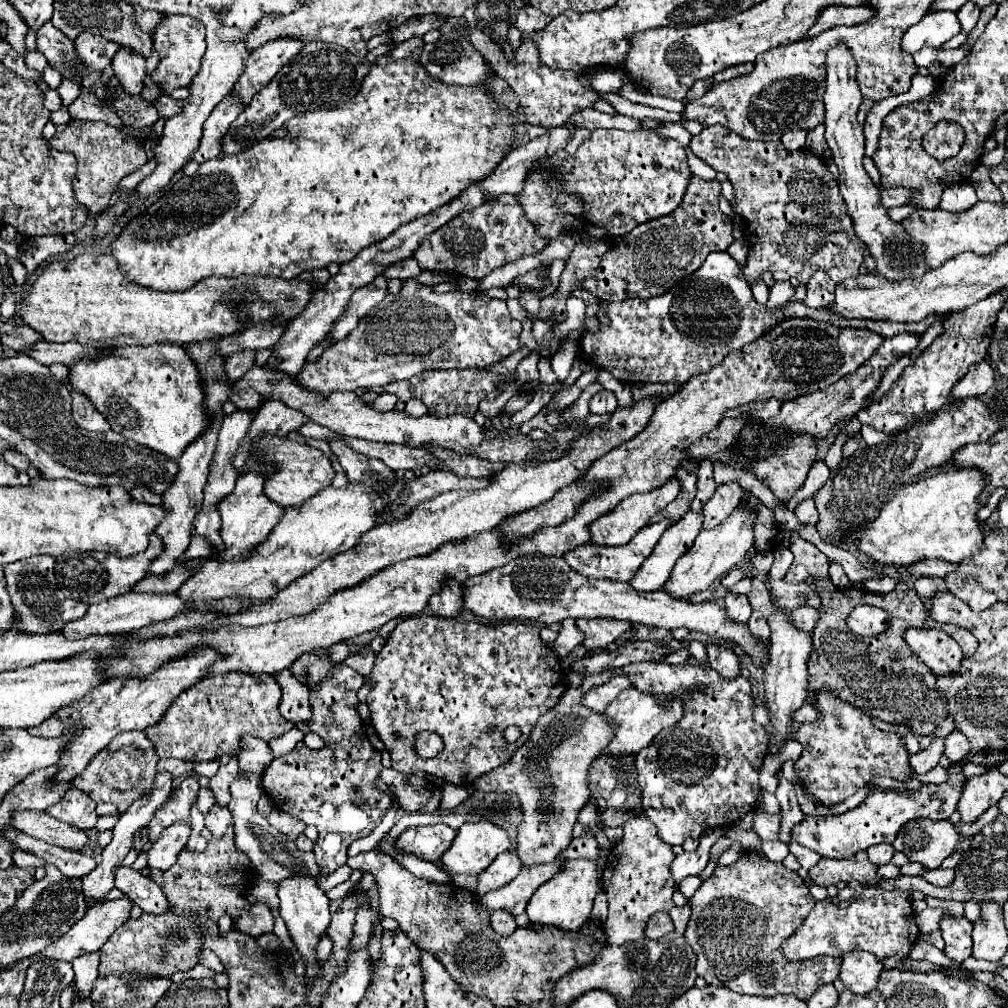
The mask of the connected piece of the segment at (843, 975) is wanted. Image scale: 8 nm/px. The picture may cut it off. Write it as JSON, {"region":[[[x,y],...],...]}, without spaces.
{"region":[[[855,950],[841,958],[839,980],[847,990],[855,994],[867,994],[877,986],[877,978],[883,970],[883,964],[869,952]]]}

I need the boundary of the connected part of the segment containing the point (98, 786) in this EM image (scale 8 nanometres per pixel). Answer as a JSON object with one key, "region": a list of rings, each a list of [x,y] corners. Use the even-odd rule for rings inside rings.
{"region":[[[123,732],[115,736],[95,758],[87,764],[87,768],[77,776],[71,784],[85,794],[91,796],[91,800],[99,802],[111,802],[117,806],[117,810],[123,814],[135,800],[139,800],[149,788],[157,774],[157,762],[159,756],[153,750],[153,744],[149,738],[145,738],[145,732]]]}

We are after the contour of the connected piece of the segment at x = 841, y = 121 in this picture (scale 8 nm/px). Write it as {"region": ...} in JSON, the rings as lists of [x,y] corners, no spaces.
{"region":[[[837,46],[827,56],[827,90],[823,96],[825,102],[825,140],[831,150],[831,156],[839,168],[839,188],[847,204],[847,212],[853,220],[853,230],[857,238],[865,244],[867,252],[875,258],[875,276],[887,278],[889,282],[899,282],[907,278],[921,278],[931,268],[923,262],[923,244],[915,242],[901,226],[889,218],[887,208],[881,204],[879,188],[871,182],[863,168],[865,156],[865,138],[863,128],[857,122],[857,110],[861,104],[861,90],[855,82],[855,60],[845,46]]]}

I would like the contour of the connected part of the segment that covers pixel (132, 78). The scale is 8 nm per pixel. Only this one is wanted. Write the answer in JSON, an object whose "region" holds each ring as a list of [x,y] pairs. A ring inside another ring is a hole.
{"region":[[[121,48],[115,58],[113,58],[113,70],[115,70],[115,76],[119,78],[123,90],[127,94],[141,94],[143,90],[143,80],[147,76],[147,70],[145,70],[145,58],[139,56],[137,52],[133,50],[127,50],[127,48]]]}

